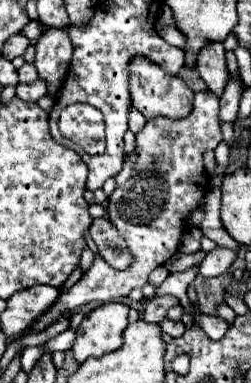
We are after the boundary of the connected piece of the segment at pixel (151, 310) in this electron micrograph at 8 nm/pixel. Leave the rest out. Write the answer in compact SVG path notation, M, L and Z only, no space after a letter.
M164 295L164 297L156 297L152 299L144 311L142 311L142 319L148 319L150 323L160 323L164 317L166 317L166 311L170 307L178 305L178 299L172 297L172 295Z

